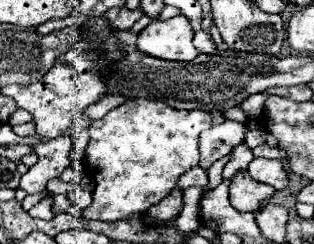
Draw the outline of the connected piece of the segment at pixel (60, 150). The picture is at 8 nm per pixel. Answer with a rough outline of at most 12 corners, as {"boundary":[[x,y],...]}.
{"boundary":[[69,136],[33,146],[39,160],[19,188],[39,194],[69,166]]}

